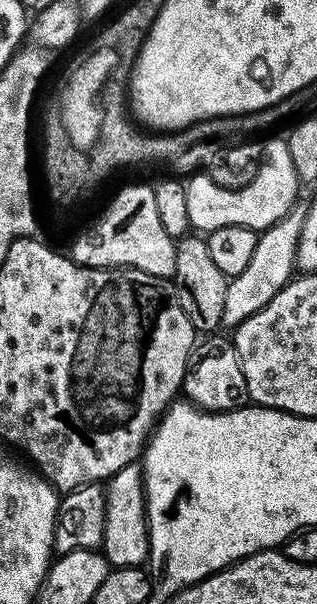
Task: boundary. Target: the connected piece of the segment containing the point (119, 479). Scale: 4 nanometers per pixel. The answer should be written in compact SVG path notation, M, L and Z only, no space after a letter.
M135 462L113 472L105 490L106 517L100 546L106 560L115 567L145 565L150 555L150 523L146 521L146 483L142 481L141 463Z

